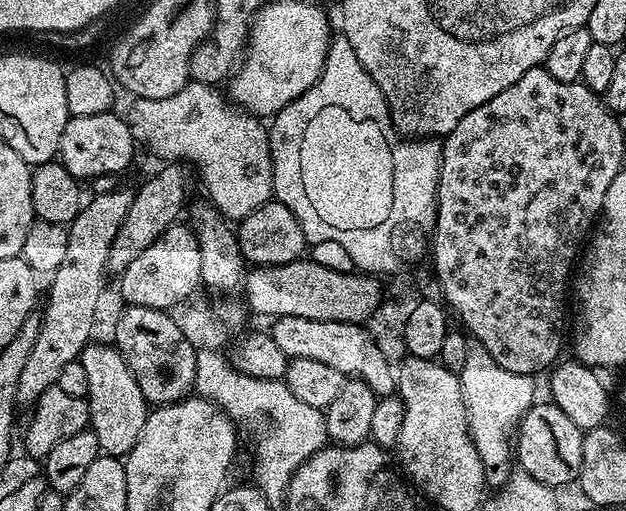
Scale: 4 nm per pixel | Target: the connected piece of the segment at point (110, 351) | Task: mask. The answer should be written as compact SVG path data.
M97 343L86 346L79 357L83 362L83 370L87 370L89 428L95 438L99 438L104 455L124 458L133 449L135 442L139 442L139 434L143 430L143 422L147 422L151 406L143 398L143 390L139 390L135 374L131 374L127 362L123 362L116 347Z

